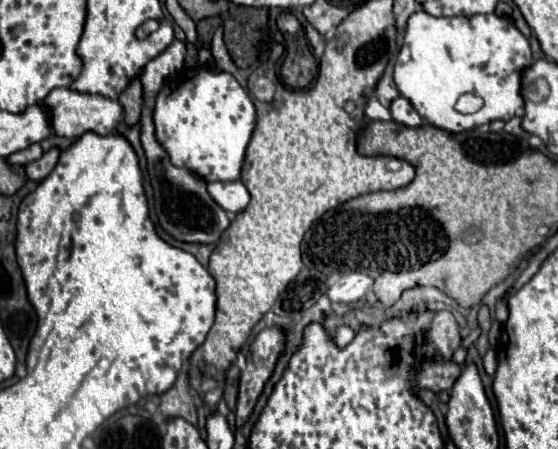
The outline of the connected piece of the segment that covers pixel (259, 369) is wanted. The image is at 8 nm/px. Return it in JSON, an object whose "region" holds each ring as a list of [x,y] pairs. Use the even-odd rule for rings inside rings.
{"region":[[[271,327],[271,329],[263,329],[251,343],[249,347],[249,353],[247,353],[247,369],[241,373],[241,379],[239,379],[239,391],[263,391],[263,385],[265,381],[271,377],[273,373],[273,367],[275,367],[275,361],[277,357],[283,353],[283,331],[277,329],[277,327]]]}

